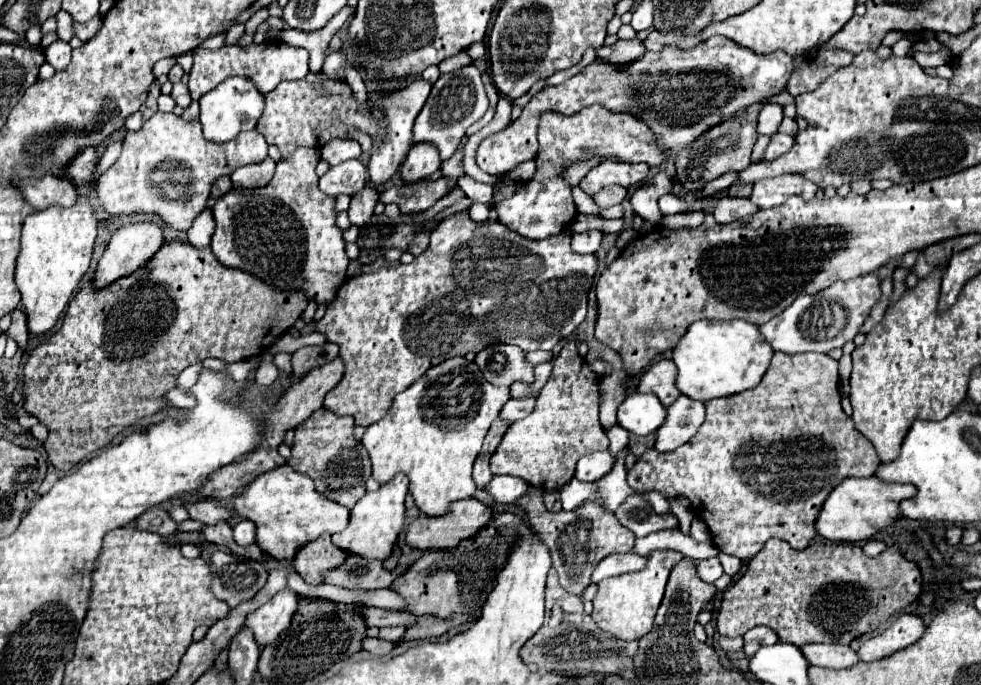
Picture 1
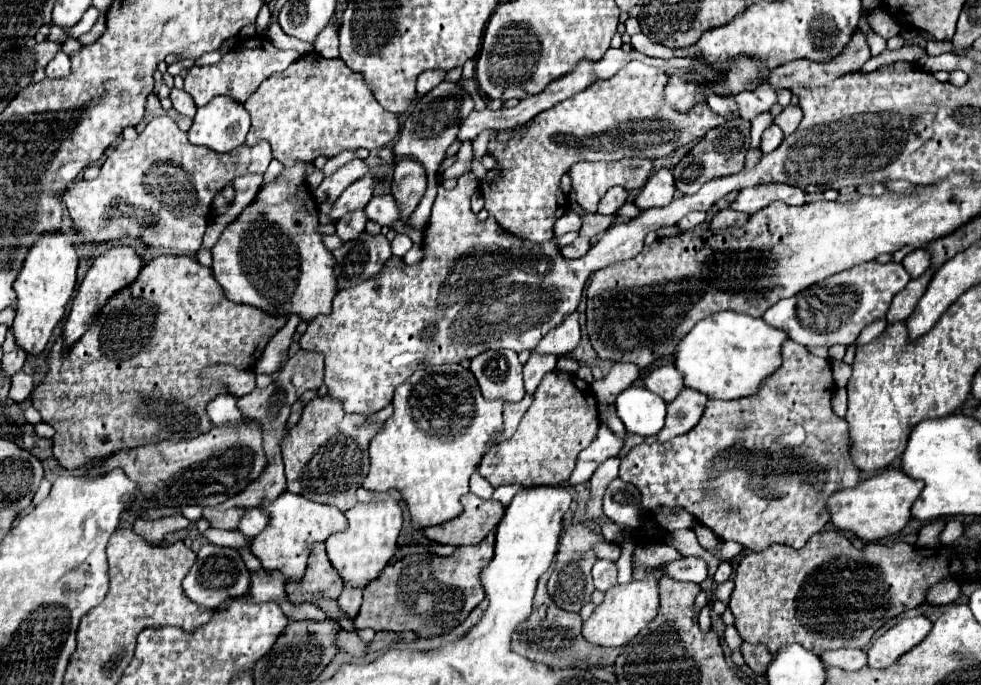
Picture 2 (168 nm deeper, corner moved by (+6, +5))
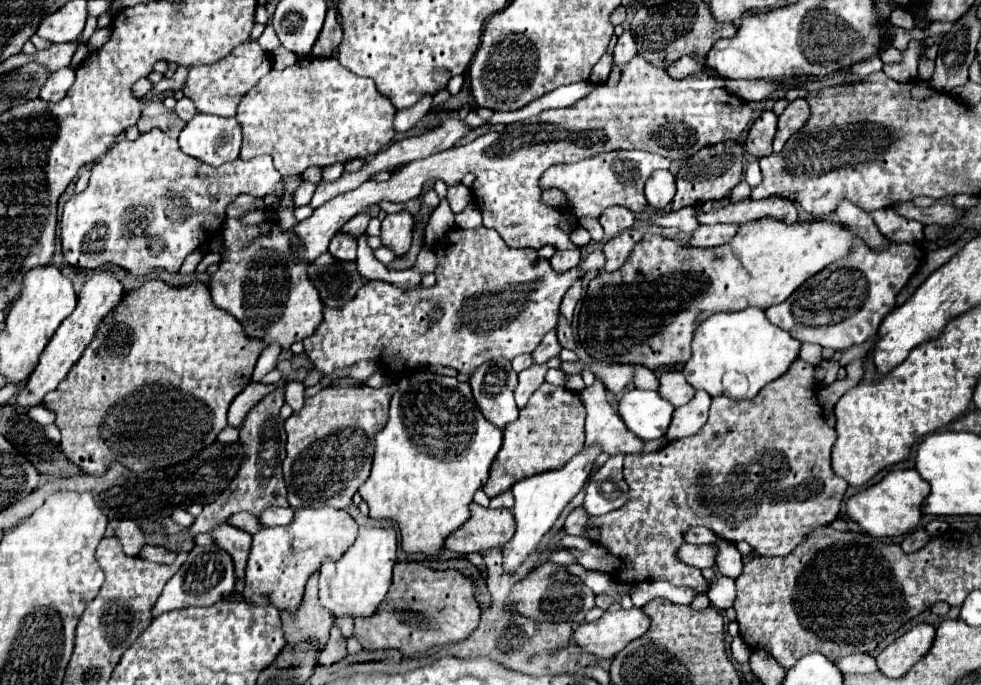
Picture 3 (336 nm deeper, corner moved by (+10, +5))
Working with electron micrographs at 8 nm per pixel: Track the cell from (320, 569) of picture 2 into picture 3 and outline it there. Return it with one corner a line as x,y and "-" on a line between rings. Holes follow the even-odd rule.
315,572
305,586
305,596
301,606
295,612
281,612
285,640
289,644
297,644
301,640
317,640
317,648
321,650
329,638
329,630
333,626
333,614
319,602
317,588
319,572

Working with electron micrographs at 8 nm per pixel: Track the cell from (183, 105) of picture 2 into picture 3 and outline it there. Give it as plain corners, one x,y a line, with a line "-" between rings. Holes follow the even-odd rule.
181,98
181,100
177,100
177,106
175,106
175,112
177,112
177,116
179,118
183,118
185,122
189,122
195,114
197,114
197,110
195,110
195,106
193,106
193,102
189,100
189,98

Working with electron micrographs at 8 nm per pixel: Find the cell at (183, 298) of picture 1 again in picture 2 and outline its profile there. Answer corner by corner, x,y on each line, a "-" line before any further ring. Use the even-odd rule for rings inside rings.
159,256
155,260
151,260
147,266
141,268
139,278
127,286
125,290
121,290
117,296
113,296
109,300
109,304
105,306
105,310
99,312
99,316
95,318
95,322
91,324
91,328
85,332
85,336
67,352
63,354
63,338
59,338
49,354
49,372
43,380
41,386
37,386
33,390
33,406
41,412
43,422
51,424
57,434
53,436
53,456
55,460
65,468
65,470
77,470
83,464
89,464
95,458
105,458
117,450
125,450
125,448
135,448
135,446
143,446
143,444
151,444
151,442
163,442
163,440
171,440
171,442
179,442
185,438
197,438
197,434
205,434
213,428
213,422
207,416
207,404
219,396
219,394
227,394
227,386
225,384
211,384
207,380
201,380
201,370
209,368
209,366
219,366
219,364
231,364
239,370
253,370
257,360
261,356
255,356
261,348
261,352
265,350
267,342
271,340
273,334
277,334
283,326
285,326
285,318
275,318
275,316
267,316
261,310
253,310
253,306
245,306
245,304
235,304
231,300
225,298
223,288
219,286
219,282
213,278
211,268
201,266
197,260
191,260
189,256

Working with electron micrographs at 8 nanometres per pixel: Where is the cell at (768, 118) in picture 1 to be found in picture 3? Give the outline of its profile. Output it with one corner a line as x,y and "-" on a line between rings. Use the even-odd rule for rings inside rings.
751,160
745,168
745,180
751,186
757,186
761,182
761,170
759,170
759,160

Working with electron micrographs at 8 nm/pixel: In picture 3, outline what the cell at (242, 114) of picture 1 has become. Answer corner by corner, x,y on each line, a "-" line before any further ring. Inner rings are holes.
195,114
195,118
189,120
187,126
181,130
179,146
187,156
195,156
211,166
221,166
229,160
239,158
241,126
235,116
223,118
223,116
215,116
215,114

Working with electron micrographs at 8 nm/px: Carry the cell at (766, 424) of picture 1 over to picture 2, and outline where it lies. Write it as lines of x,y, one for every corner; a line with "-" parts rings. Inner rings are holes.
793,340
783,344
781,354
781,368
757,394
729,402
709,400
703,418
691,432
669,442
639,444
621,460
619,478
635,484
643,496
643,522
633,530
633,544
645,546
663,540
665,530
653,520
663,506
681,506
689,510
697,522
711,528
721,540
739,542
751,552
761,552
771,544
803,548
813,534
829,524
829,494
857,486
861,474
851,464
847,422
831,410
831,396
835,390
831,362
813,356

